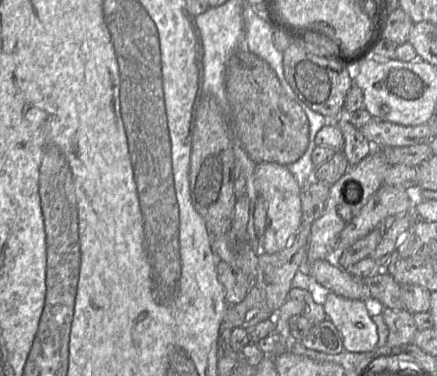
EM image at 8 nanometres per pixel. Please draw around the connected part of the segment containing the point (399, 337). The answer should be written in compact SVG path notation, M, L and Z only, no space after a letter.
M383 308L382 315L389 329L387 345L402 346L413 342L418 331L413 313L406 309Z

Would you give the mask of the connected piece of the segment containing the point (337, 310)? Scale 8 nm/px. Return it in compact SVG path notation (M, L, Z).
M330 292L323 308L326 318L331 320L340 332L344 350L369 352L377 348L378 331L372 320L370 303Z

